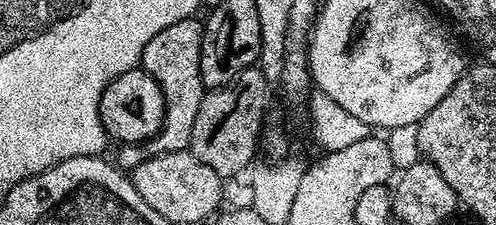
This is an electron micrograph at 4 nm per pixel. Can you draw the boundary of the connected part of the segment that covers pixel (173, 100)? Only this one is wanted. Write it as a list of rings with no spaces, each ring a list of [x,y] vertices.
[[[195,16],[178,19],[178,23],[170,23],[146,43],[140,56],[140,65],[162,87],[164,92],[164,126],[160,132],[147,142],[149,154],[172,153],[175,149],[188,149],[190,135],[194,131],[194,119],[198,115],[198,107],[202,107],[202,99],[206,86],[202,79],[202,35],[203,24]]]

